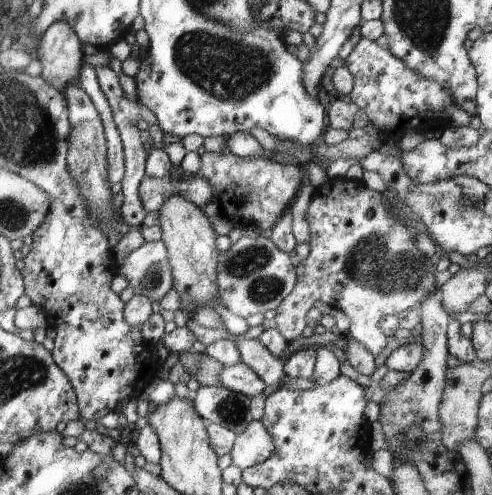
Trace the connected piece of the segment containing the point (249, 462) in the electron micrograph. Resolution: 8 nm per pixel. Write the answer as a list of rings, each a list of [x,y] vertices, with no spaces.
[[[252,420],[243,433],[237,435],[232,450],[232,464],[241,469],[253,467],[268,460],[276,450],[272,435],[262,421]]]

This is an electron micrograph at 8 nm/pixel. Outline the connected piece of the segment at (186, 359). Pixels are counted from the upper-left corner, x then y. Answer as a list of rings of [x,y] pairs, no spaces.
[[[183,352],[179,354],[179,362],[201,386],[220,385],[219,376],[225,366],[206,353]]]

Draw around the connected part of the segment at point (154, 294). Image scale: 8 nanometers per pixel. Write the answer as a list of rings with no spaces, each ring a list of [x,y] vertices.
[[[161,240],[146,241],[116,266],[116,274],[128,277],[134,294],[147,296],[151,302],[160,302],[173,288],[167,248]]]

